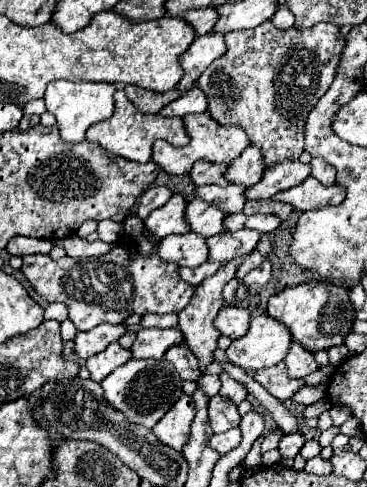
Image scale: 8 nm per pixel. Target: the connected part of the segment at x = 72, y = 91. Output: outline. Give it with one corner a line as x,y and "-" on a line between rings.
55,79
47,85
45,91
45,105
51,115
57,119
57,127
61,131
61,139
67,143
81,143
85,139
85,131
93,125
99,123
113,113
113,93
115,93
113,83
75,83
67,79

